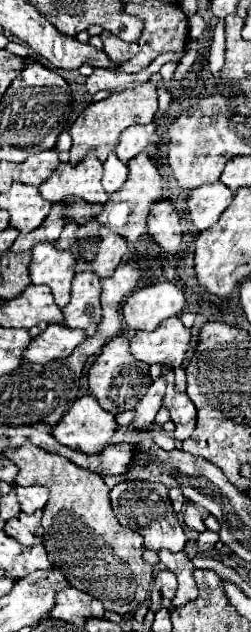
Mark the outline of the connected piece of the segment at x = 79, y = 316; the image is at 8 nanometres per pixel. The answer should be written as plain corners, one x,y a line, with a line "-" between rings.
90,271
78,273
72,281
70,295
72,295
70,303
62,309
64,313
62,325
70,329
82,329
88,337
92,337
102,317
98,275

